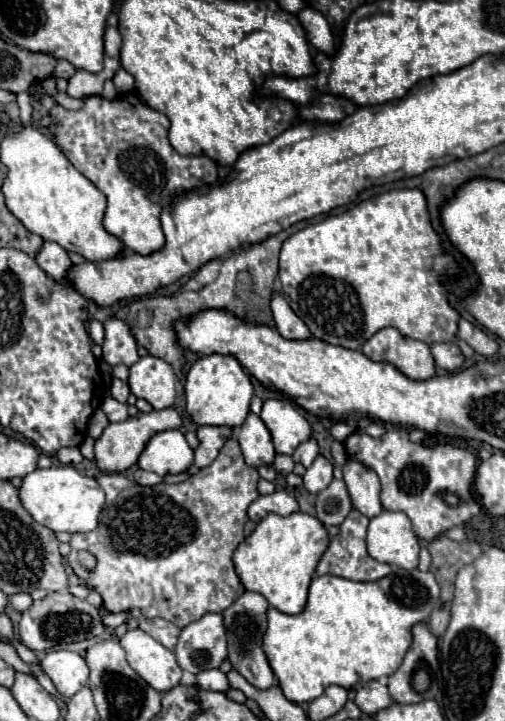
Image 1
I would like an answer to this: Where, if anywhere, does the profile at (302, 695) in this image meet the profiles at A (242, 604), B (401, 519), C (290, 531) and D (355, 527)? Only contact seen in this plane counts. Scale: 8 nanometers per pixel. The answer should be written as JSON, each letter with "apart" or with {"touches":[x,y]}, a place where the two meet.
{"A":{"touches":[263,649]},"B":{"touches":[404,569]},"C":{"touches":[302,610]},"D":{"touches":[355,580]}}

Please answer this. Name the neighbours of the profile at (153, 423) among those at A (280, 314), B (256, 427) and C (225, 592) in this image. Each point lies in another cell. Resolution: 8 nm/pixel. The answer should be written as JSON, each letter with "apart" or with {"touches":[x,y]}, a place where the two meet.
{"A":"apart","B":"apart","C":{"touches":[113,472]}}

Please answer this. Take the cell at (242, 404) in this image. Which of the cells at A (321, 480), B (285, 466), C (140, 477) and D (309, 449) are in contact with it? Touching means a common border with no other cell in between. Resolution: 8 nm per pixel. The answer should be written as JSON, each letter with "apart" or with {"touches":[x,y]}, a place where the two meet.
{"A":"apart","B":"apart","C":"apart","D":"apart"}

